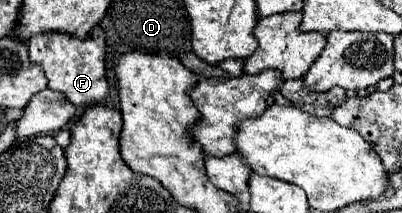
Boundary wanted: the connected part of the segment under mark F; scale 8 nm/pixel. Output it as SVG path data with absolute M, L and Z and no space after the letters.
M93 28L83 40L59 32L33 36L29 40L29 58L43 68L49 88L61 92L75 106L97 104L109 92L105 80L105 32L99 28Z

